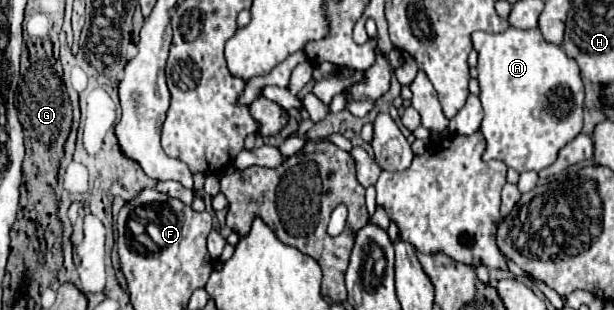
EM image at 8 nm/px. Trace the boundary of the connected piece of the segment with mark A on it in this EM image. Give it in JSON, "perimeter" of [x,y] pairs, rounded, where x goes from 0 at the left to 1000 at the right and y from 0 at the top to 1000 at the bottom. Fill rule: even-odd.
{"perimeter":[[[829,87],[822,106],[796,113],[796,106],[770,106],[770,152],[780,171],[780,274],[783,274],[783,332],[787,332],[787,403],[783,423],[793,448],[793,487],[787,519],[813,513],[826,539],[839,552],[881,552],[904,526],[910,487],[933,455],[950,410],[950,268],[943,242],[943,216],[933,190],[920,177],[920,165],[901,139],[891,139],[881,119],[878,94],[836,94]]]}

